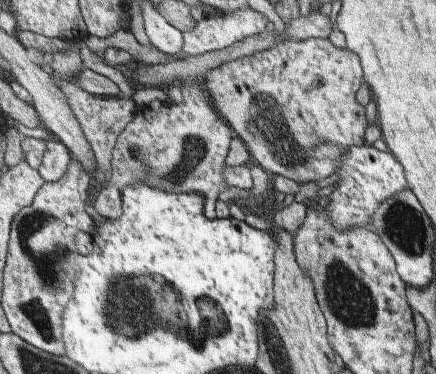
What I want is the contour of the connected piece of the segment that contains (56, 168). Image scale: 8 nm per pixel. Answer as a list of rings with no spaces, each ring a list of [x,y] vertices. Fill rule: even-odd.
[[[58,138],[47,141],[47,151],[45,151],[45,159],[40,169],[42,176],[47,182],[55,182],[63,179],[69,171],[70,165],[74,160],[74,154]]]

